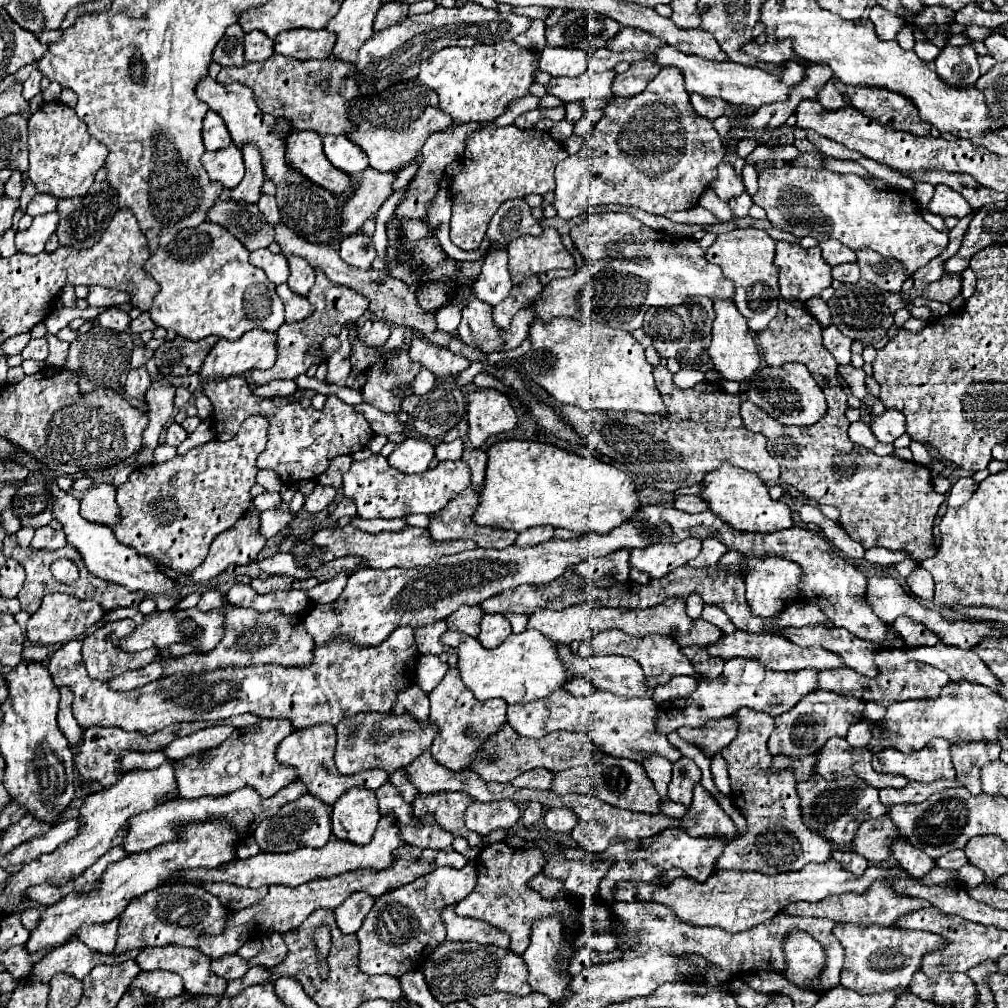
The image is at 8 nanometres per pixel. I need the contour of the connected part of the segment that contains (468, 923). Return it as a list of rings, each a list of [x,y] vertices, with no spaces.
[[[446,905],[446,909],[442,909],[442,923],[446,925],[448,941],[476,941],[476,943],[494,943],[498,947],[508,947],[510,937],[506,933],[498,931],[496,927],[484,921],[460,917],[454,913],[454,907],[456,905]]]

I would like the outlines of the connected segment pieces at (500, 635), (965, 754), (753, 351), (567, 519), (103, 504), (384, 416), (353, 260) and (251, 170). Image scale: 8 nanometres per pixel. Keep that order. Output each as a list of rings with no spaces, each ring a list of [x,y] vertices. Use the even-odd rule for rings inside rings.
[[[484,615],[480,621],[480,635],[478,641],[486,649],[498,647],[508,635],[512,633],[510,621],[504,615]]]
[[[968,743],[964,747],[952,745],[952,763],[958,773],[958,781],[974,795],[982,793],[980,773],[982,765],[990,761],[998,761],[1000,757],[998,743]]]
[[[712,297],[712,301],[714,301],[716,319],[712,323],[712,343],[708,349],[710,359],[712,359],[714,367],[722,373],[724,379],[748,381],[754,375],[754,371],[760,367],[760,353],[758,353],[756,339],[754,339],[752,331],[748,331],[746,317],[742,317],[742,313],[738,313],[738,307],[734,305],[732,299]]]
[[[500,441],[488,449],[488,467],[486,467],[486,481],[480,489],[482,505],[478,505],[474,513],[476,525],[490,525],[490,527],[504,527],[522,533],[530,527],[550,525],[550,527],[564,527],[574,533],[610,533],[610,529],[630,521],[638,515],[640,499],[636,493],[634,483],[630,477],[624,475],[618,467],[610,463],[602,463],[594,457],[580,457],[558,449],[548,443],[536,441]]]
[[[100,483],[88,489],[80,501],[80,513],[84,519],[92,523],[116,525],[120,517],[120,509],[116,505],[116,487],[110,483]]]
[[[358,405],[360,409],[354,409],[362,415],[366,415],[372,431],[376,435],[389,436],[393,433],[404,433],[405,423],[400,423],[397,421],[396,413],[382,413],[382,411],[374,411],[374,409],[362,409],[362,405]]]
[[[350,235],[346,239],[342,239],[340,243],[340,257],[350,263],[352,267],[358,269],[370,269],[372,261],[376,259],[376,249],[372,243],[372,237],[368,235]]]
[[[244,145],[244,163],[246,163],[246,175],[236,185],[230,189],[230,199],[238,203],[258,203],[262,195],[262,183],[264,183],[264,173],[262,173],[262,163],[260,163],[260,151],[254,145]]]

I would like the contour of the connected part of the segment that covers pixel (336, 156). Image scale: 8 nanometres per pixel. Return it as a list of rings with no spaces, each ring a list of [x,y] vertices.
[[[326,135],[322,139],[328,161],[348,175],[358,175],[368,167],[368,157],[346,135]]]

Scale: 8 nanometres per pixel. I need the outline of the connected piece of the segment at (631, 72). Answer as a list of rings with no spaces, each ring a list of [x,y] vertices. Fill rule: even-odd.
[[[642,59],[634,65],[630,65],[630,69],[622,75],[618,75],[614,79],[614,95],[616,97],[634,97],[638,93],[642,93],[642,89],[646,89],[646,85],[658,75],[658,65],[654,65],[654,61],[650,59]]]

